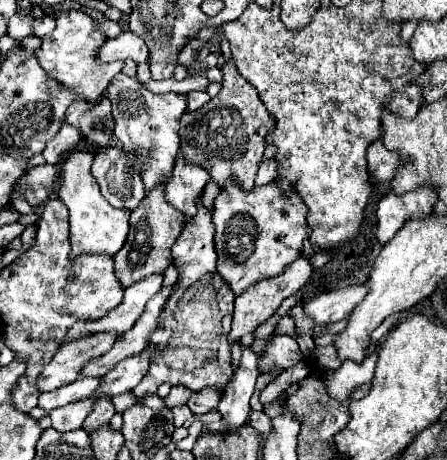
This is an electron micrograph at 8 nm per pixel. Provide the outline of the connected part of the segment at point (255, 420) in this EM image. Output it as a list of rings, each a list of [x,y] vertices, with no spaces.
[[[258,412],[252,414],[252,426],[254,426],[260,434],[264,434],[264,436],[270,434],[270,422],[272,422],[272,420],[270,420],[264,412],[260,412],[260,414],[258,414]]]

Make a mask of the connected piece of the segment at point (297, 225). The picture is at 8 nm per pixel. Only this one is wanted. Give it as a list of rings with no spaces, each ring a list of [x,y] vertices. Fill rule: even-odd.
[[[230,180],[214,200],[216,224],[216,250],[218,272],[238,296],[246,286],[282,274],[284,266],[302,254],[302,242],[308,234],[306,226],[308,208],[302,198],[292,190],[280,190],[278,182],[242,190],[238,182]]]

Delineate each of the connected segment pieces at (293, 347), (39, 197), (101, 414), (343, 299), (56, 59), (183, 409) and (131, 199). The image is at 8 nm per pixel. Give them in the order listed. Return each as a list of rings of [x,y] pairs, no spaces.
[[[278,334],[268,342],[266,352],[260,358],[258,366],[262,372],[270,372],[274,366],[292,368],[298,360],[302,360],[302,352],[298,348],[298,342],[288,334]]]
[[[42,164],[42,166],[24,170],[24,174],[22,174],[22,178],[18,178],[16,186],[18,186],[20,194],[24,196],[24,200],[32,208],[38,208],[50,198],[52,188],[54,188],[54,178],[56,178],[56,166]]]
[[[98,398],[98,402],[94,404],[92,414],[84,422],[84,430],[90,432],[90,430],[96,430],[98,426],[104,426],[106,422],[110,422],[110,418],[114,416],[114,412],[116,410],[114,410],[112,398]]]
[[[366,284],[324,292],[316,298],[308,300],[304,310],[306,310],[306,314],[310,314],[316,320],[316,324],[338,322],[342,318],[348,318],[352,314],[354,306],[358,306],[358,302],[362,302],[366,294],[368,294]]]
[[[84,12],[60,14],[56,18],[56,30],[50,36],[44,36],[44,42],[36,52],[36,58],[52,78],[62,82],[70,90],[76,90],[82,100],[96,102],[110,84],[110,80],[114,78],[114,74],[120,72],[124,66],[124,62],[114,64],[98,62],[98,50],[106,40],[108,36],[104,36],[104,32],[98,30],[98,22],[92,20],[88,14]]]
[[[186,404],[184,406],[178,406],[178,408],[172,408],[172,412],[174,412],[174,424],[176,424],[176,428],[184,426],[184,422],[188,422],[194,416],[192,410]]]
[[[100,148],[96,152],[92,174],[98,178],[102,194],[116,208],[134,210],[144,198],[142,182],[142,162],[140,154],[124,152],[116,148]]]

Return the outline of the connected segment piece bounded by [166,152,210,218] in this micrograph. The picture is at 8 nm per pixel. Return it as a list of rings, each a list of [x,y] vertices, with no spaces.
[[[178,152],[174,170],[170,174],[170,180],[166,182],[166,200],[186,214],[186,218],[192,218],[196,214],[196,196],[204,190],[208,182],[206,170],[202,166],[192,166],[182,158],[182,152]]]

